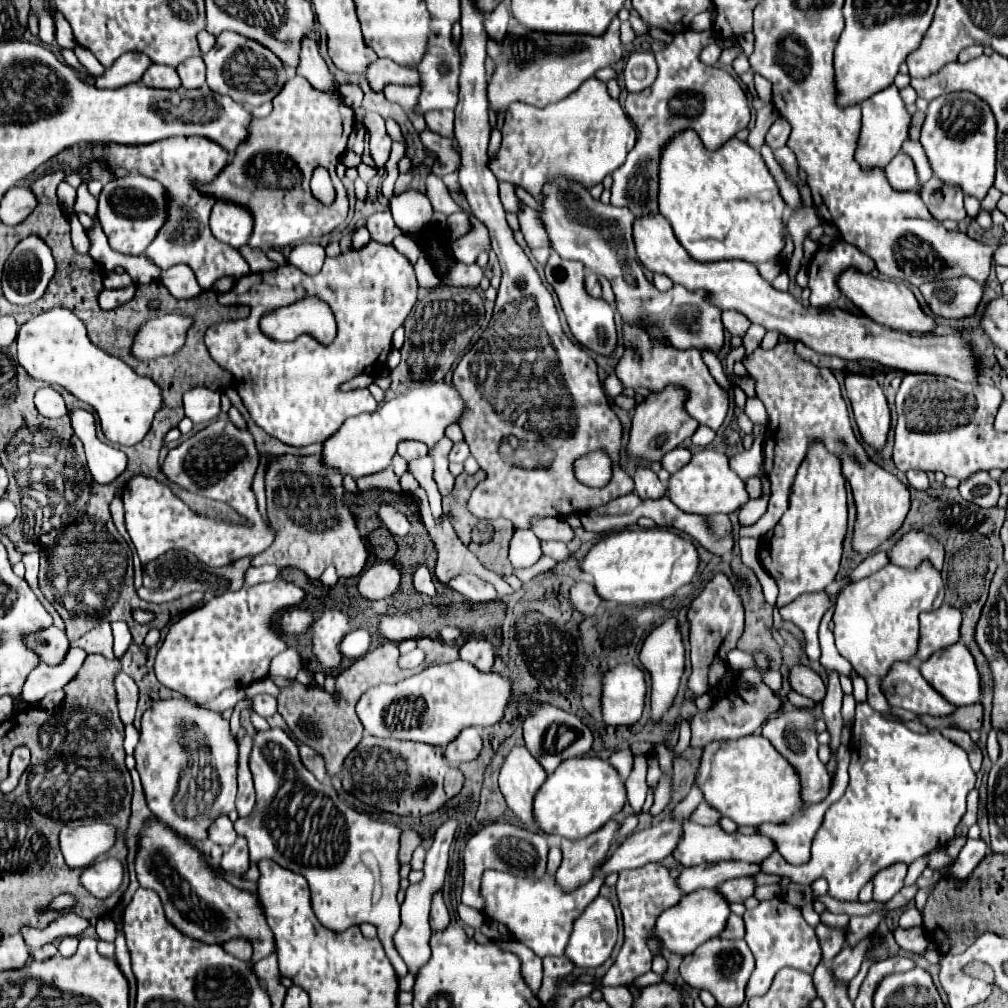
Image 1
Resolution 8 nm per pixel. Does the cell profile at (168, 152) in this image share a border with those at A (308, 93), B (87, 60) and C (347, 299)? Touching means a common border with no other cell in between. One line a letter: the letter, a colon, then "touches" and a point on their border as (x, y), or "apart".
A: touches (209, 181)
B: apart
C: touches (243, 276)

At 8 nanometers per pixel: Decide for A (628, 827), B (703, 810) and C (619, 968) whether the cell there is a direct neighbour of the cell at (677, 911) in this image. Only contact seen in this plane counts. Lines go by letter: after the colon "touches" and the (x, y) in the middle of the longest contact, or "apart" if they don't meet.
A: apart
B: apart
C: touches (661, 912)

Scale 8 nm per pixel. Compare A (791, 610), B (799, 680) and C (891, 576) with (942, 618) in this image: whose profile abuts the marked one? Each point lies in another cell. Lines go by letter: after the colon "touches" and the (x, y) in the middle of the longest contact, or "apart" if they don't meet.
A: apart
B: apart
C: touches (918, 634)

